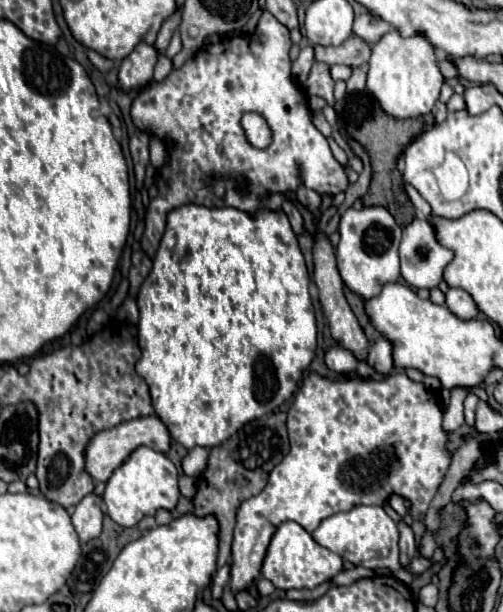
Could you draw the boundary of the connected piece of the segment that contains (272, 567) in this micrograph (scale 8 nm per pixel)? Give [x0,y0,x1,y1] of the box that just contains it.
[261,522,343,590]

